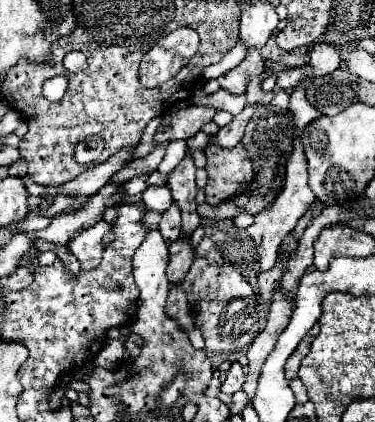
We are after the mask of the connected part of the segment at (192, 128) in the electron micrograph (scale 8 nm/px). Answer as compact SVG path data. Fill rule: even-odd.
M187 106L181 108L179 112L175 112L169 120L167 126L161 126L155 136L153 136L153 144L161 146L161 144L169 144L173 140L187 140L193 134L197 134L201 130L203 124L211 122L215 116L215 108L205 108L205 106Z

